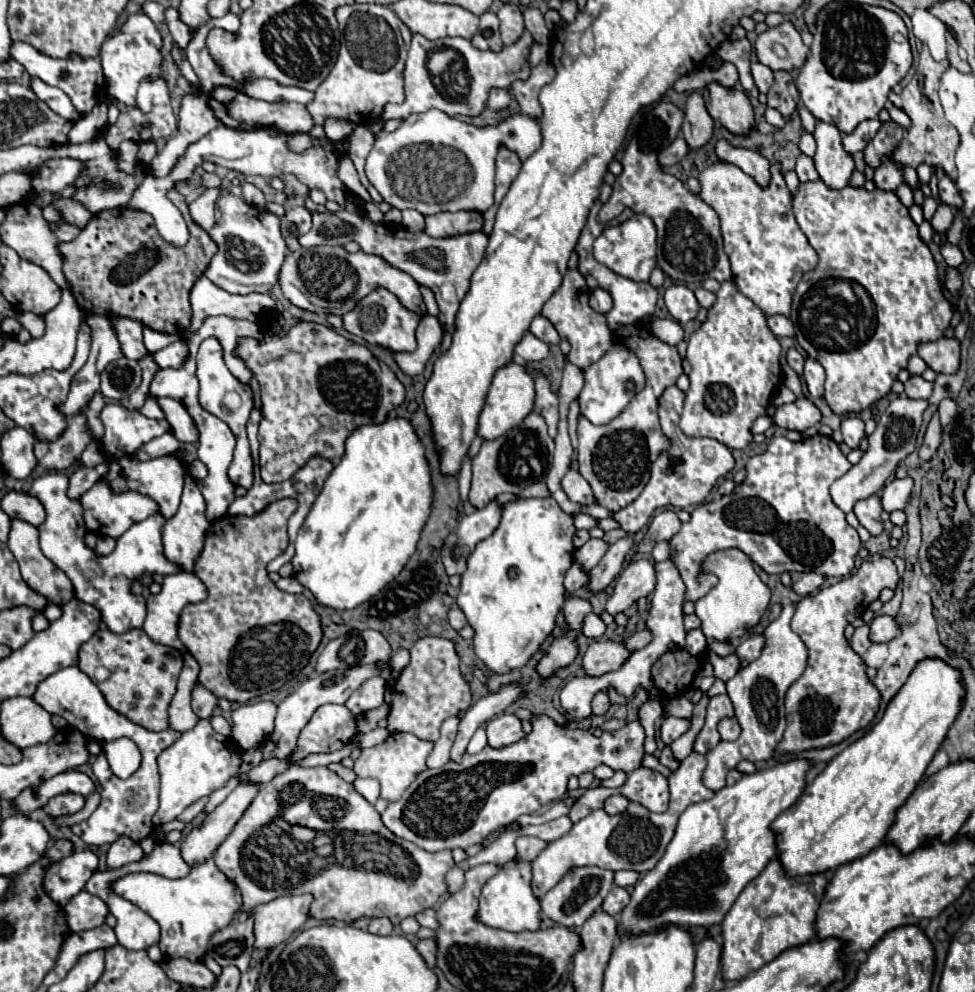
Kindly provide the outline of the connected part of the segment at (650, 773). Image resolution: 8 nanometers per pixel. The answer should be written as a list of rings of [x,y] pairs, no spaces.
[[[650,768],[630,772],[626,784],[620,786],[618,792],[652,812],[664,812],[668,808],[668,780]]]

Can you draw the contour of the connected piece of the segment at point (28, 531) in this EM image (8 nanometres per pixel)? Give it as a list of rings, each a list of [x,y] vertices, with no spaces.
[[[12,520],[12,530],[10,530],[10,538],[8,538],[8,548],[10,552],[16,556],[18,564],[20,564],[20,572],[22,572],[22,578],[28,586],[32,586],[32,590],[36,590],[40,596],[44,596],[48,602],[54,602],[58,606],[64,606],[66,602],[70,602],[74,598],[74,590],[72,590],[72,584],[68,580],[68,576],[54,564],[50,562],[40,546],[38,546],[38,530],[28,524],[28,522],[22,522],[22,520]]]

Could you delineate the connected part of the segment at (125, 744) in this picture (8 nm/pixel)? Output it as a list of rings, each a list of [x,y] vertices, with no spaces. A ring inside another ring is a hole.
[[[118,738],[116,742],[100,742],[112,772],[118,778],[130,778],[140,768],[140,750],[130,738]]]

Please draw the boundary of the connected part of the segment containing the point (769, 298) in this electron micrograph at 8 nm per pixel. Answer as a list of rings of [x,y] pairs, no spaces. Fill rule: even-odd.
[[[728,162],[706,168],[698,180],[702,184],[700,198],[720,216],[724,252],[730,258],[738,290],[766,316],[788,316],[792,294],[804,272],[816,268],[818,254],[798,228],[792,214],[792,194],[784,184],[780,166],[772,164],[772,182],[766,190],[762,190],[738,166]]]

